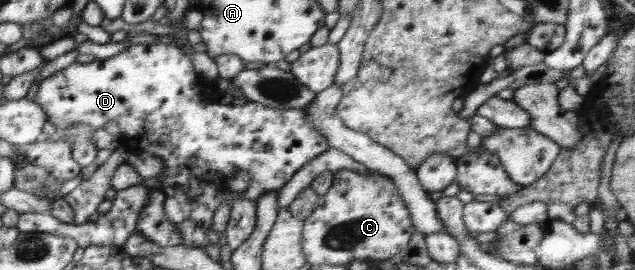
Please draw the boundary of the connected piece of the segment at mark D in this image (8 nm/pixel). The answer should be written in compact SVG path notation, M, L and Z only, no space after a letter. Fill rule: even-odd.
M158 43L141 45L135 44L128 47L125 51L119 52L119 54L106 58L96 59L89 63L72 63L66 68L63 68L57 73L52 74L50 77L44 78L39 82L39 89L37 90L36 104L40 105L41 109L45 109L45 112L49 114L49 122L55 126L55 132L49 138L53 141L63 139L63 136L69 132L69 128L77 127L77 124L87 124L95 130L105 128L105 124L113 122L117 124L120 132L123 134L124 139L139 138L141 142L135 142L137 148L133 150L139 150L139 146L143 144L143 138L149 138L151 140L157 140L155 144L161 146L161 152L152 152L153 156L161 158L165 167L161 169L161 173L155 176L155 179L159 180L159 186L163 190L165 195L165 202L163 203L165 216L177 224L177 229L180 230L181 237L185 238L185 246L197 247L201 246L204 249L209 244L209 238L207 232L212 227L212 218L215 216L215 210L219 206L232 207L237 200L251 200L256 203L260 200L261 196L267 194L267 192L279 191L281 187L286 186L289 179L304 167L307 163L311 163L317 156L323 155L329 150L331 145L328 143L328 137L313 127L313 124L309 123L308 113L305 109L277 109L269 105L259 104L257 102L249 101L245 106L233 106L230 104L205 104L205 78L199 78L199 74L195 74L193 70L193 64L191 60L179 50L179 46L169 43Z

